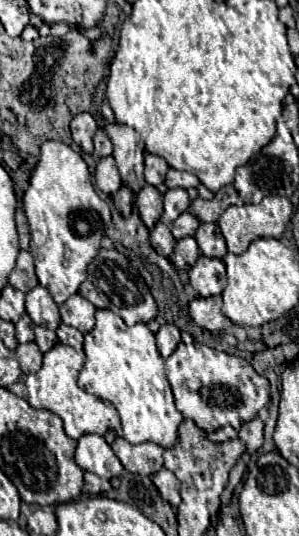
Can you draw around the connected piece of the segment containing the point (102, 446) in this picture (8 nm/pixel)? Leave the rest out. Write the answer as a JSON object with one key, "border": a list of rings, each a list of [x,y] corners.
{"border":[[[83,435],[77,441],[77,451],[75,451],[75,463],[83,471],[91,471],[103,479],[113,479],[121,475],[123,465],[107,445],[107,441],[101,435]]]}

